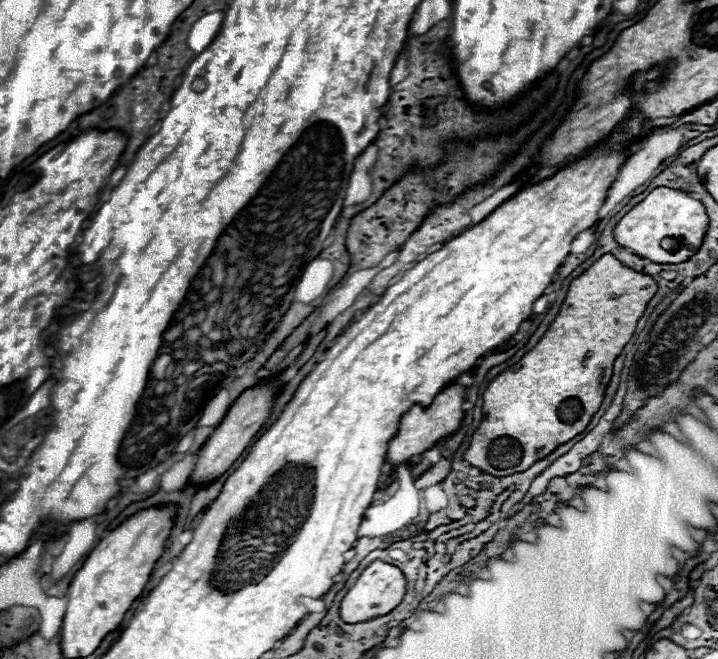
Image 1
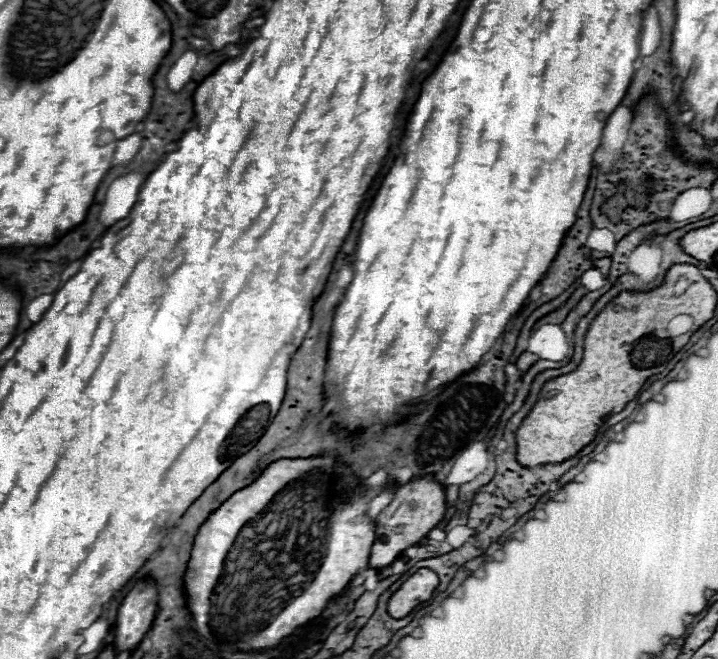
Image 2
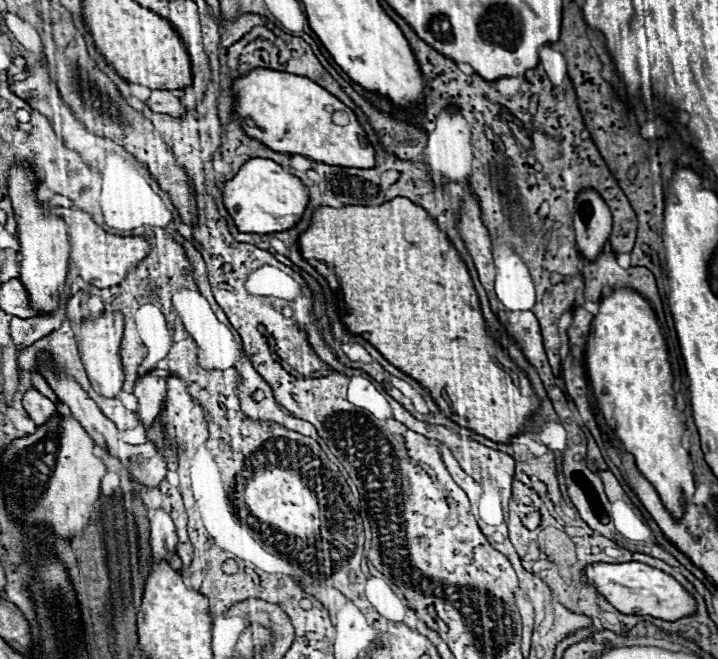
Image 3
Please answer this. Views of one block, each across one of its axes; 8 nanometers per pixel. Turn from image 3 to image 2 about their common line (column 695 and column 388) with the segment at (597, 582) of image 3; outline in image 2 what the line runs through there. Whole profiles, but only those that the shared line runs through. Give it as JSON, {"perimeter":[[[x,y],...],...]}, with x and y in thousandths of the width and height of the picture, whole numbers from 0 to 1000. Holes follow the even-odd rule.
{"perimeter":[[[585,862],[543,904],[540,932],[546,938],[568,935],[585,914],[602,904],[607,889],[610,889],[610,874],[596,862]]]}

